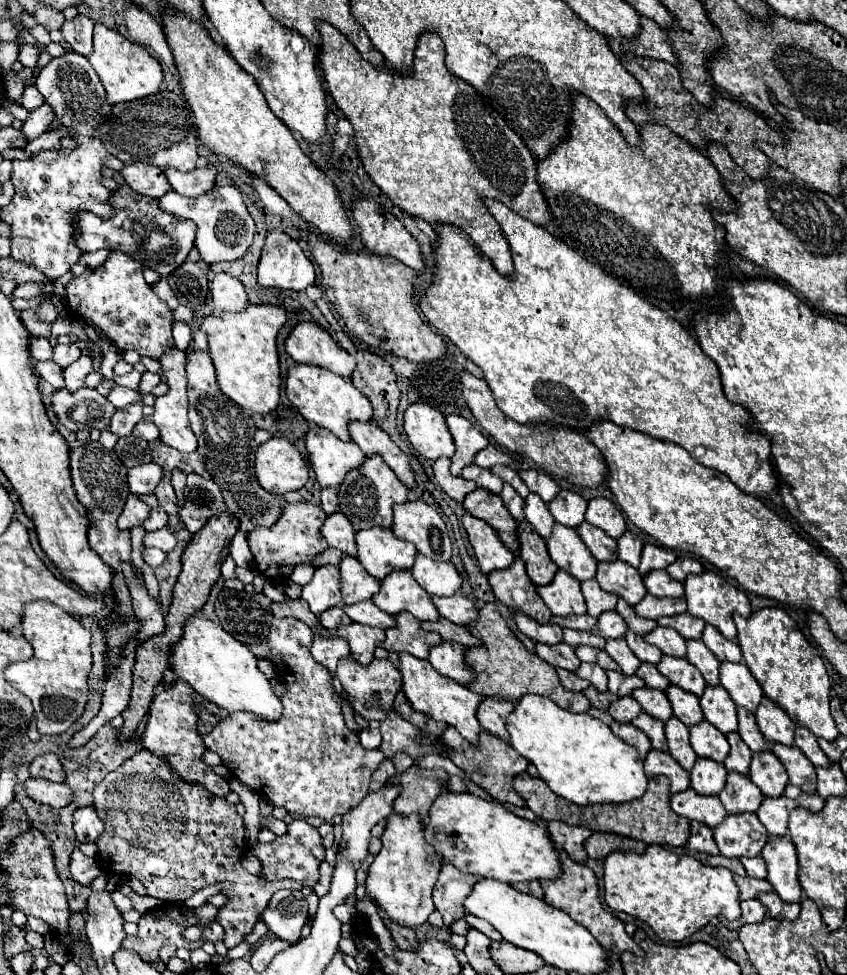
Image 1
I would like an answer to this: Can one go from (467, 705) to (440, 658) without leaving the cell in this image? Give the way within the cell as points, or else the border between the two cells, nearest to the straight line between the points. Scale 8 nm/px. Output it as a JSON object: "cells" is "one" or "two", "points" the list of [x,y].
{"cells":"two","points":[[428,659],[433,668],[443,676],[468,685]]}

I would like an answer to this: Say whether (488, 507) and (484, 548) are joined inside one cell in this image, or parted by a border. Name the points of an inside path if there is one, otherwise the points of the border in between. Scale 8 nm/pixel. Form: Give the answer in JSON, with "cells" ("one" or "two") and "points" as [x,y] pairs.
{"cells":"two","points":[[466,513],[472,514],[475,518],[480,518],[487,522],[489,526],[492,526],[503,541],[503,544],[516,555]]}

